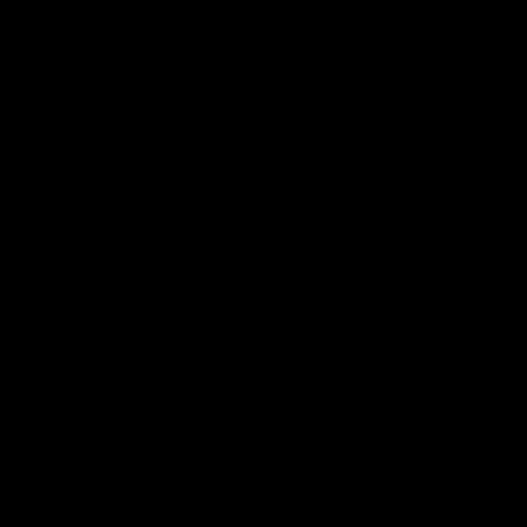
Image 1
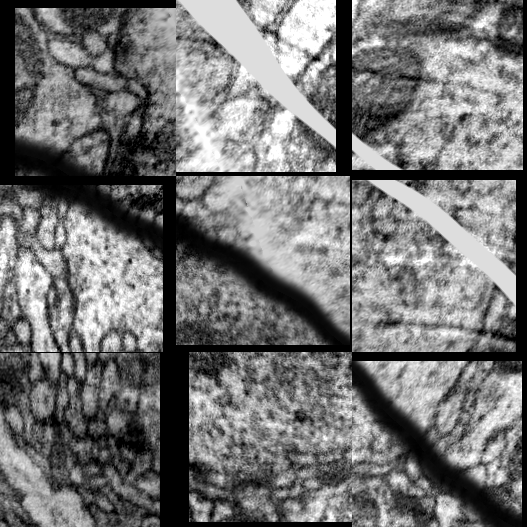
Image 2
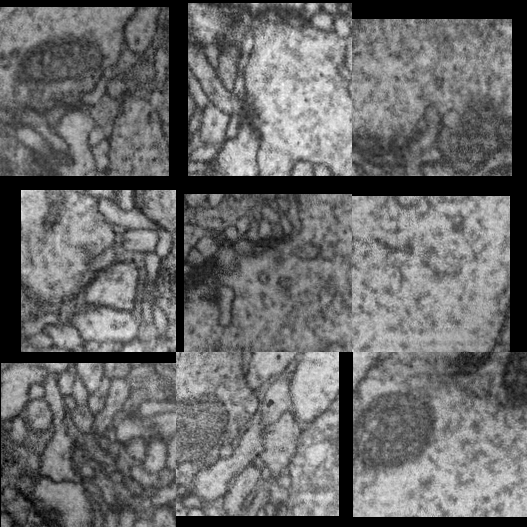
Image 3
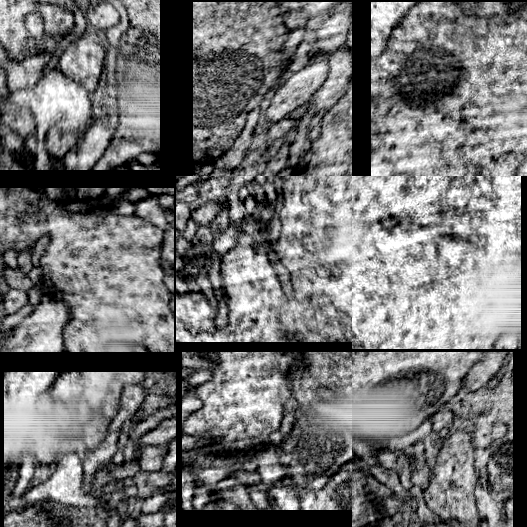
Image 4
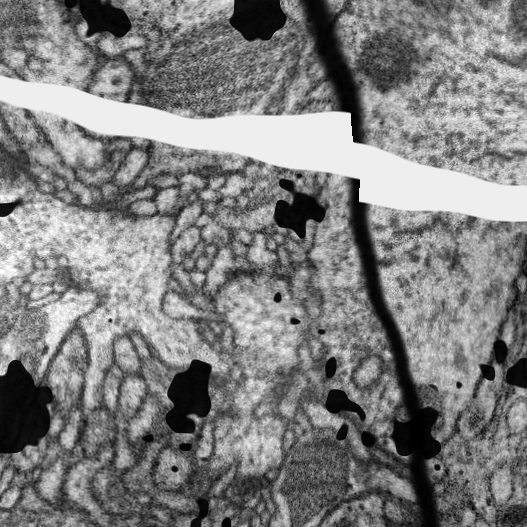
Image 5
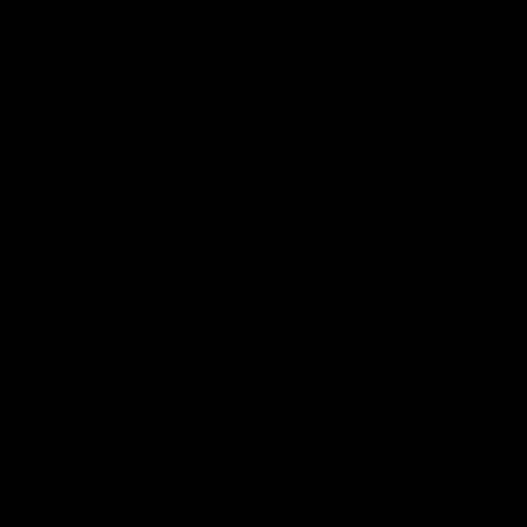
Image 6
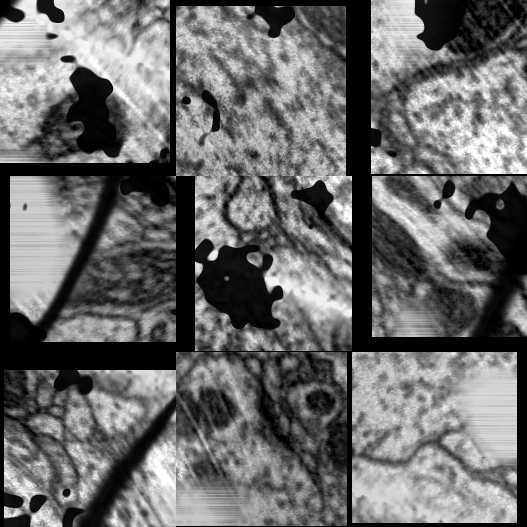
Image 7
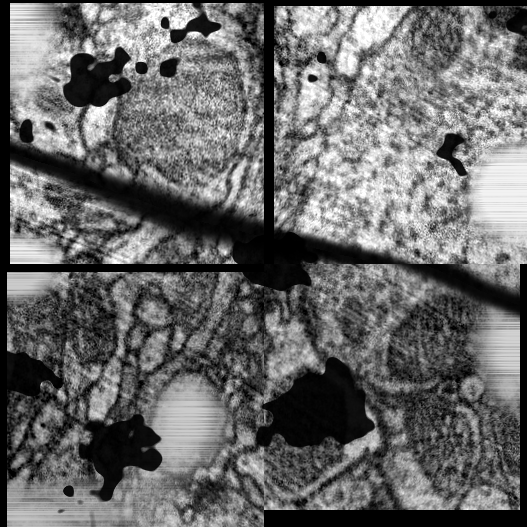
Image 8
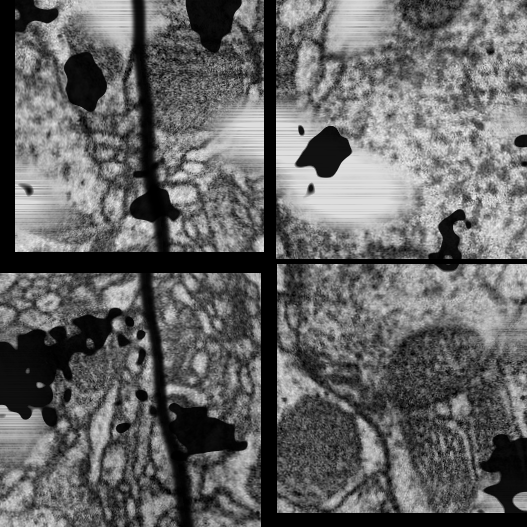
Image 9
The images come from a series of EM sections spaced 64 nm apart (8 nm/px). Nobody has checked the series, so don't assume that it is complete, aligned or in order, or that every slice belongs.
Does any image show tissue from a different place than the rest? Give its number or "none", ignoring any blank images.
7

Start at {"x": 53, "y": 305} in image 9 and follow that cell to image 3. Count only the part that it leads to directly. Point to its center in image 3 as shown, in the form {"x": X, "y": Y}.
{"x": 214, "y": 124}

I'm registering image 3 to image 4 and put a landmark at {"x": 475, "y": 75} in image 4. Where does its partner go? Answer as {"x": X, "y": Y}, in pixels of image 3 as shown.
{"x": 443, "y": 424}

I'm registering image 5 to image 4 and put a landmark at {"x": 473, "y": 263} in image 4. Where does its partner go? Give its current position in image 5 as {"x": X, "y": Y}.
{"x": 458, "y": 282}

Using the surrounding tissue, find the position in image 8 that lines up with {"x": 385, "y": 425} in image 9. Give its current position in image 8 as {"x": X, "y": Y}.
{"x": 380, "y": 403}

